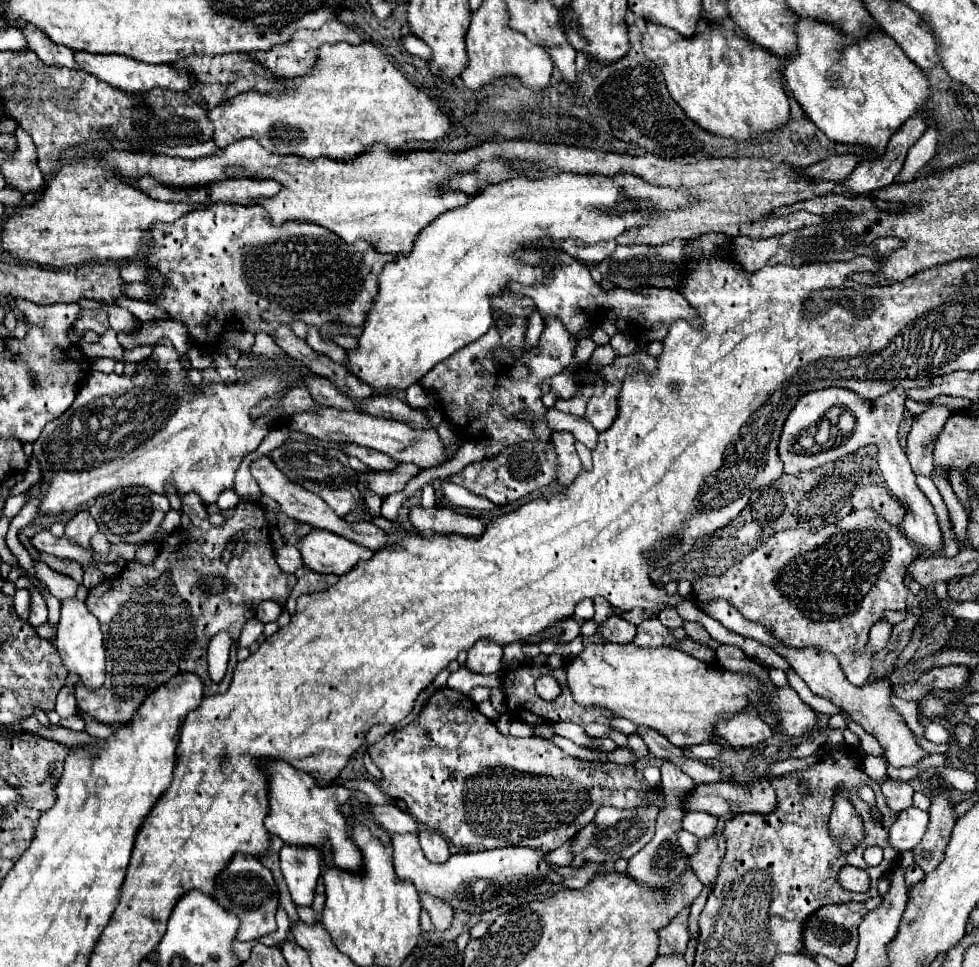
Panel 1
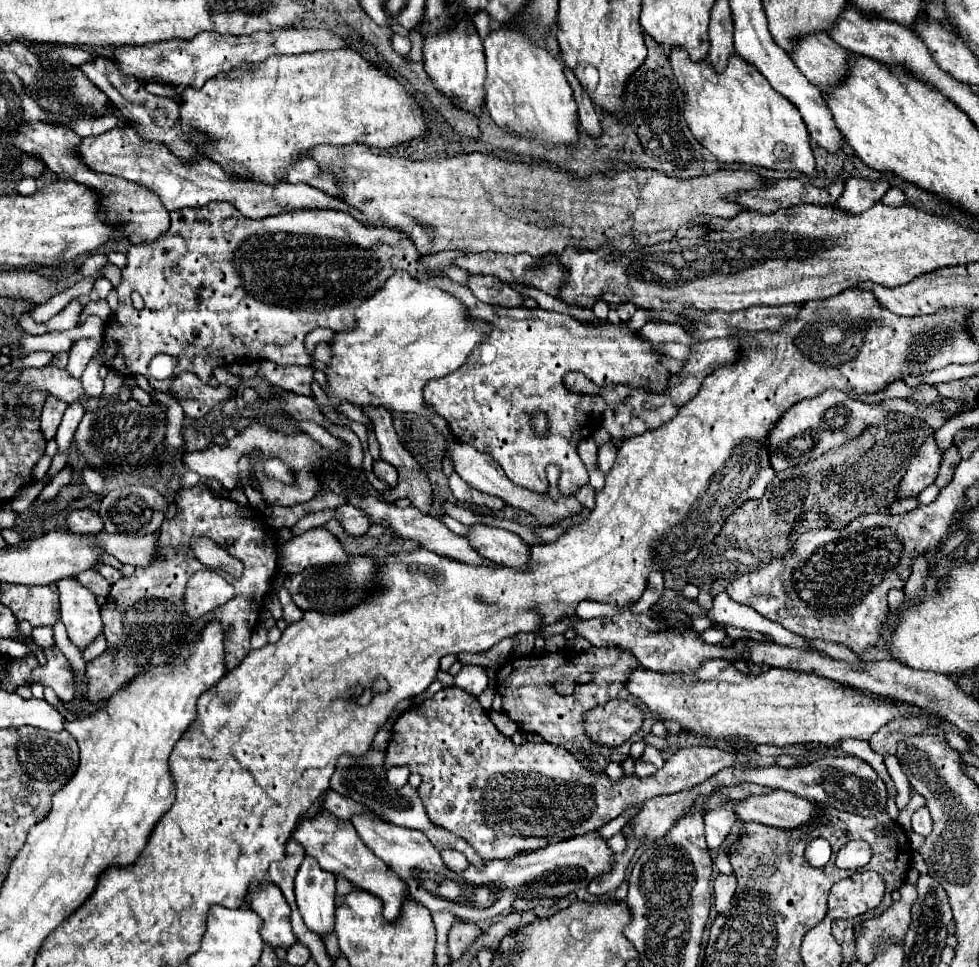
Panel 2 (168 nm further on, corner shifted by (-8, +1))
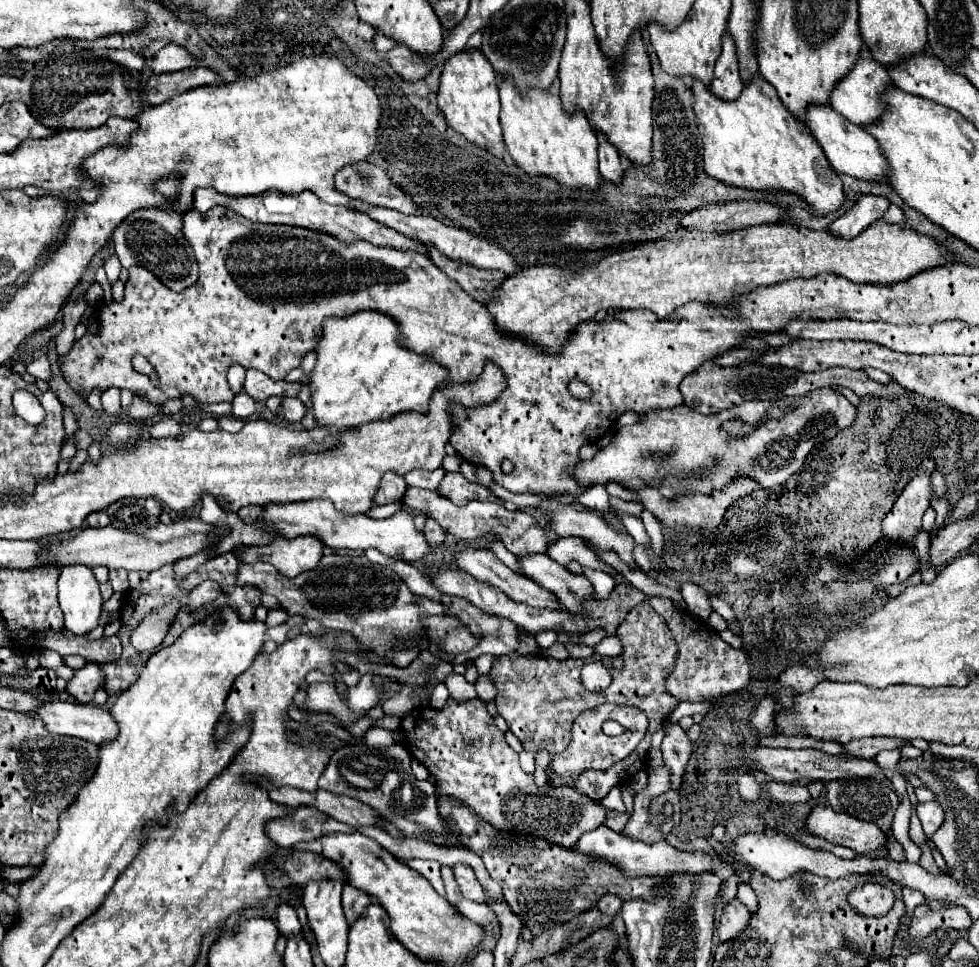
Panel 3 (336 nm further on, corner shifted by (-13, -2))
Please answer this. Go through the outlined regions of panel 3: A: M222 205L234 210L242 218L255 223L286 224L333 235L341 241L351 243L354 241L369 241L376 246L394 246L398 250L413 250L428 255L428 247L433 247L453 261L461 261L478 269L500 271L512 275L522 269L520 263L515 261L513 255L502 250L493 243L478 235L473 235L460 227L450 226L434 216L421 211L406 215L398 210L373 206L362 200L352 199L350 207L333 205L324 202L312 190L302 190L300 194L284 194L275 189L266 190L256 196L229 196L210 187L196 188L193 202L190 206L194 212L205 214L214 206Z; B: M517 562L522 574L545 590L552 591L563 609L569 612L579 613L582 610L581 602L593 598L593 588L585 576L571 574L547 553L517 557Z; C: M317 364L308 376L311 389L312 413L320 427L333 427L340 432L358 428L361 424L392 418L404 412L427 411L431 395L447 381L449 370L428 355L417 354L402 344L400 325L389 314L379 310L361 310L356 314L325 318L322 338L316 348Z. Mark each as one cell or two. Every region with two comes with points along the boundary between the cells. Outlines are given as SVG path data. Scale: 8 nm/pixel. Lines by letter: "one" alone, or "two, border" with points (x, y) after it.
A: two, border (350, 207), (366, 213), (389, 228), (414, 237), (427, 247)
B: one
C: one

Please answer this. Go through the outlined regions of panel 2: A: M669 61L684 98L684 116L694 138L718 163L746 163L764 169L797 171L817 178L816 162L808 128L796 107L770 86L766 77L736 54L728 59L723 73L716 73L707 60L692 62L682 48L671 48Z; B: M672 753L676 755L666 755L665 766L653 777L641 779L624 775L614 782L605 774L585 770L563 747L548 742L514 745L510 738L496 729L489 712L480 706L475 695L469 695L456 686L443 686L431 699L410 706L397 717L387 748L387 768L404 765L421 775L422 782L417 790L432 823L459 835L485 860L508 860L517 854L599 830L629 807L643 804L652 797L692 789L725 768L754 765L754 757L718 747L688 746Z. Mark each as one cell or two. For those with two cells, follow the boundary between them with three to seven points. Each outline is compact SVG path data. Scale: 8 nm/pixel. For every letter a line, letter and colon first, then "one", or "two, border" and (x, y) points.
A: one
B: one

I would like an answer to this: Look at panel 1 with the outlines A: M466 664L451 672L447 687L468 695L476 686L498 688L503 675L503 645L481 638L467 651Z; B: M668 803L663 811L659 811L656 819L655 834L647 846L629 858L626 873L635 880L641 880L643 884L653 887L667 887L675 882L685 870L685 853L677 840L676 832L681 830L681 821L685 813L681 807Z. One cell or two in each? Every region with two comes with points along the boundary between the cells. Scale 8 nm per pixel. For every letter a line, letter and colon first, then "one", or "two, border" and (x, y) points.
A: two, border (465, 664), (469, 669), (482, 673), (492, 673), (501, 670)
B: one

